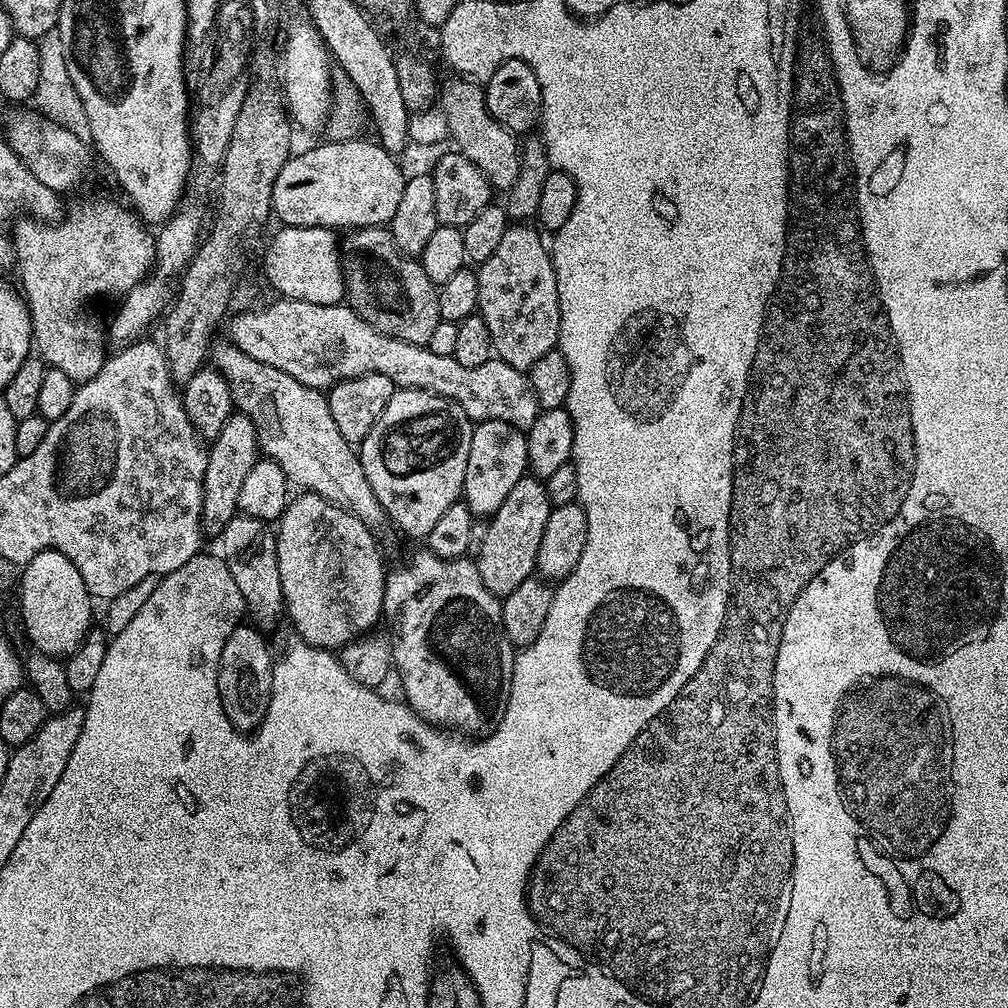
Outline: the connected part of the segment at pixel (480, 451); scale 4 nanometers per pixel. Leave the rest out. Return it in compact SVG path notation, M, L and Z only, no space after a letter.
M483 420L473 427L462 490L463 503L471 510L473 517L491 517L515 482L526 474L529 465L526 437L521 429L501 420Z

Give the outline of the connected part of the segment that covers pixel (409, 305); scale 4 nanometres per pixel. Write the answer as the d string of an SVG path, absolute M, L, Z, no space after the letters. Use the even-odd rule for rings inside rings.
M387 227L357 228L349 231L342 240L342 254L347 260L344 294L348 307L353 308L370 326L374 326L382 334L390 338L398 338L402 342L428 345L430 334L434 334L434 326L440 324L438 310L438 285L426 278L426 270L422 270L419 259L405 256L392 241L392 233Z

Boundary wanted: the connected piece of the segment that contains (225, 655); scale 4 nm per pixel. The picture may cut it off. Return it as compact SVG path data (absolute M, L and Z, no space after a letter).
M237 626L226 638L226 644L222 646L222 658L217 668L218 694L222 702L222 710L226 714L226 718L230 718L232 727L237 732L245 734L251 733L259 728L260 723L264 721L264 715L268 709L270 702L270 694L272 693L272 674L274 671L274 652L268 649L268 644L264 641L264 636L259 627L244 628L245 626Z

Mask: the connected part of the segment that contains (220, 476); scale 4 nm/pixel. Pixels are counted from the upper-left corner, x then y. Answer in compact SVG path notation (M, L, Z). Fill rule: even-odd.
M243 414L231 416L222 426L218 438L211 441L207 454L200 522L203 531L207 535L209 532L212 538L216 538L226 526L226 522L230 522L230 518L237 515L238 490L242 486L246 474L250 474L250 470L258 459L254 422L250 422L250 418Z

